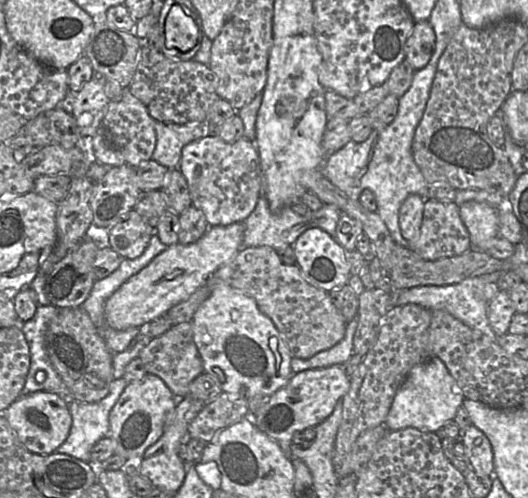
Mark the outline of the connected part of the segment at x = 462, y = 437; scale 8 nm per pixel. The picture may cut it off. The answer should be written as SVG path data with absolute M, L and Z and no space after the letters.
M475 425L460 430L456 442L464 444L464 453L479 477L494 475L494 455L490 440Z

